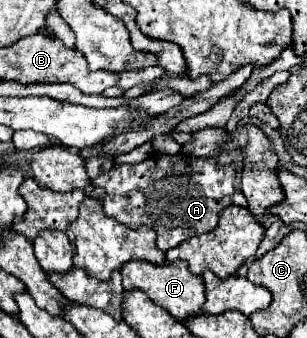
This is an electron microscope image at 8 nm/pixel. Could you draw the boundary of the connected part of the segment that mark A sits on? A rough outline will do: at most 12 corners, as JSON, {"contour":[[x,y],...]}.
{"contour":[[162,154],[94,178],[166,252],[232,204],[232,166]]}

